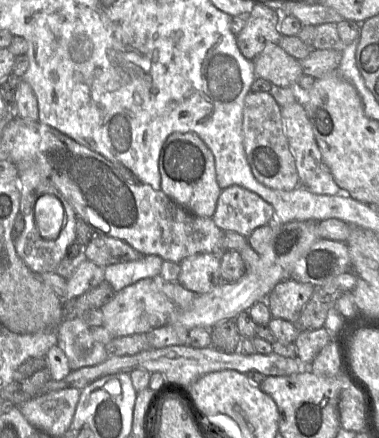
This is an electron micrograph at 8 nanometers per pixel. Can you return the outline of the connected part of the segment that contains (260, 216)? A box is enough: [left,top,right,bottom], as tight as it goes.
[212,185,273,238]

